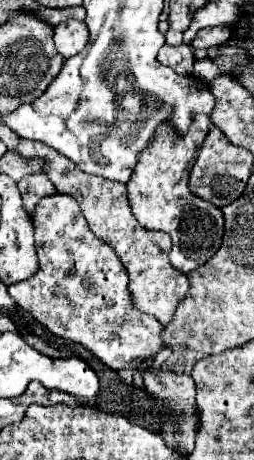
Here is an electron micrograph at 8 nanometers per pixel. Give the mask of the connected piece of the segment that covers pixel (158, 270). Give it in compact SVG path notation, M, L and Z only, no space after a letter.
M21 138L17 152L25 158L37 156L37 158L47 160L45 172L49 172L47 176L51 178L55 188L61 194L71 194L77 198L77 202L83 210L83 216L87 218L87 224L93 230L93 234L99 240L107 242L121 258L123 266L129 274L129 290L133 296L133 304L141 312L153 314L161 324L169 324L169 320L173 320L173 316L175 316L177 304L185 298L185 294L189 290L189 280L183 272L177 272L175 268L171 268L171 264L167 260L167 254L171 250L169 236L165 232L143 228L137 222L137 218L133 216L131 204L127 198L127 186L81 172L73 162L69 162L65 156L61 156L59 152L55 152L53 148L41 144L41 142Z

